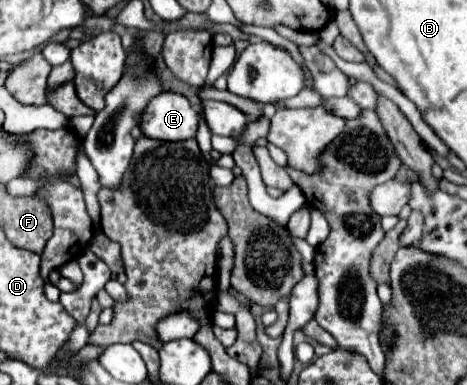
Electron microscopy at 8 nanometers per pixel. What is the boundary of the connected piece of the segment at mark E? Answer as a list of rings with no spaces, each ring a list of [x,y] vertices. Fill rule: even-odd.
[[[160,92],[142,114],[142,132],[148,138],[178,142],[196,136],[198,112],[176,92]]]

